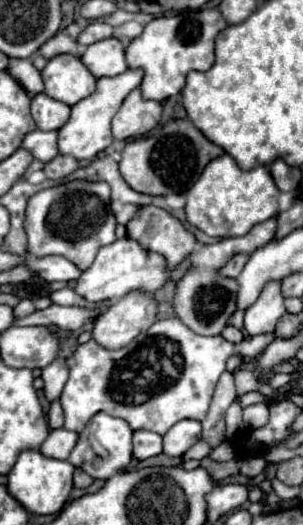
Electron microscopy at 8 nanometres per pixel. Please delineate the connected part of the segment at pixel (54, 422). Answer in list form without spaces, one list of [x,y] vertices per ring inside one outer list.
[[[54,401],[50,405],[50,411],[48,411],[48,425],[50,429],[58,429],[64,425],[64,413],[62,413],[62,407],[58,401]]]

